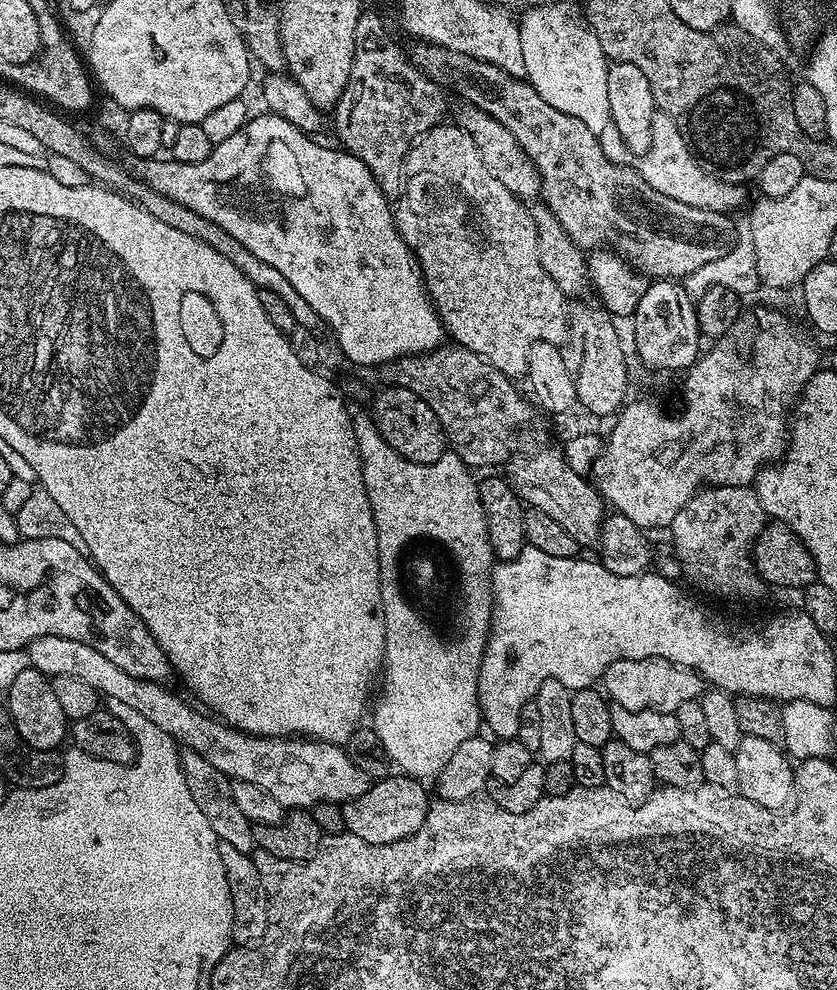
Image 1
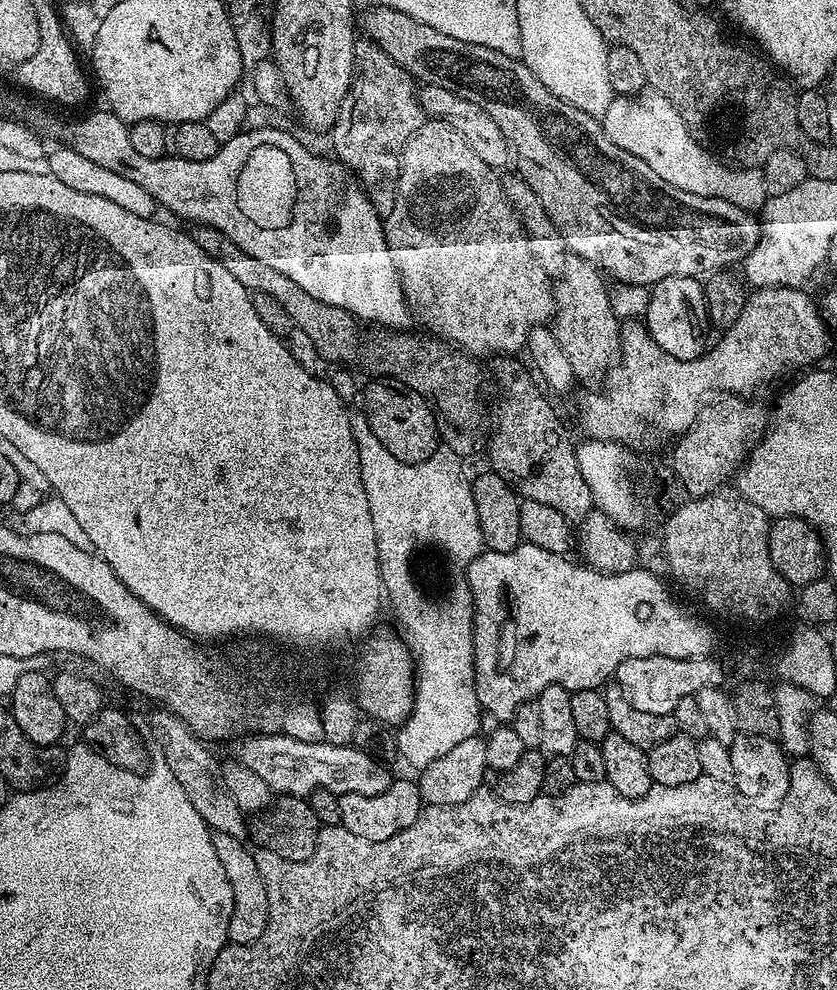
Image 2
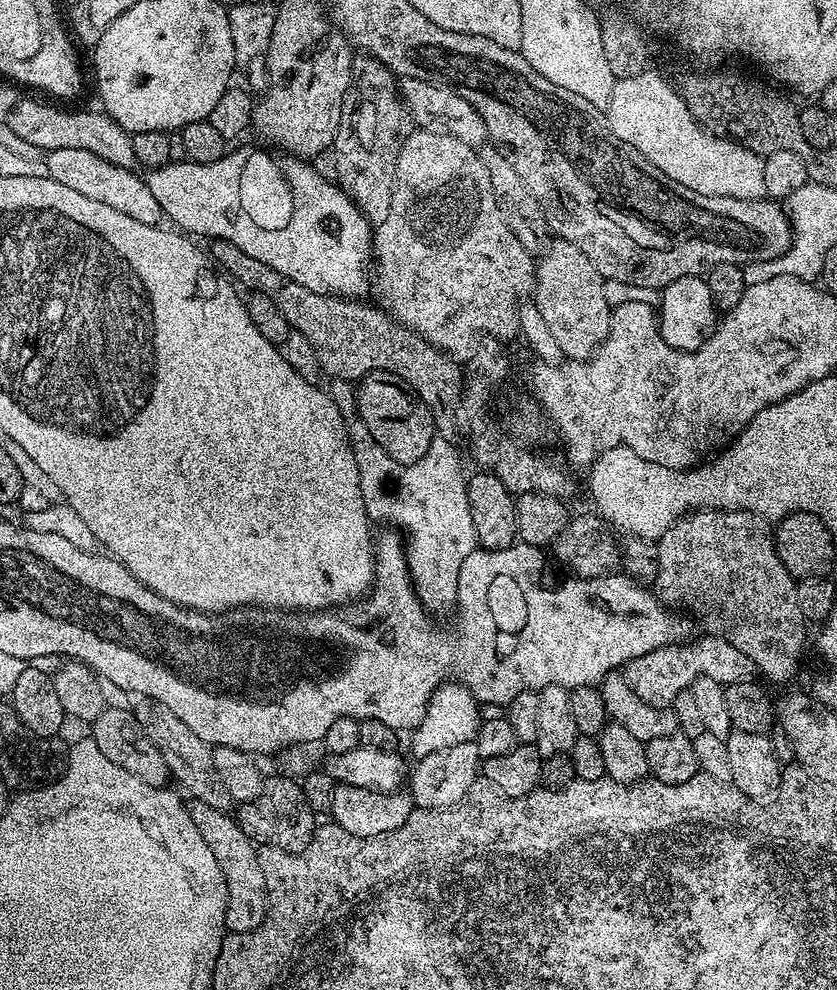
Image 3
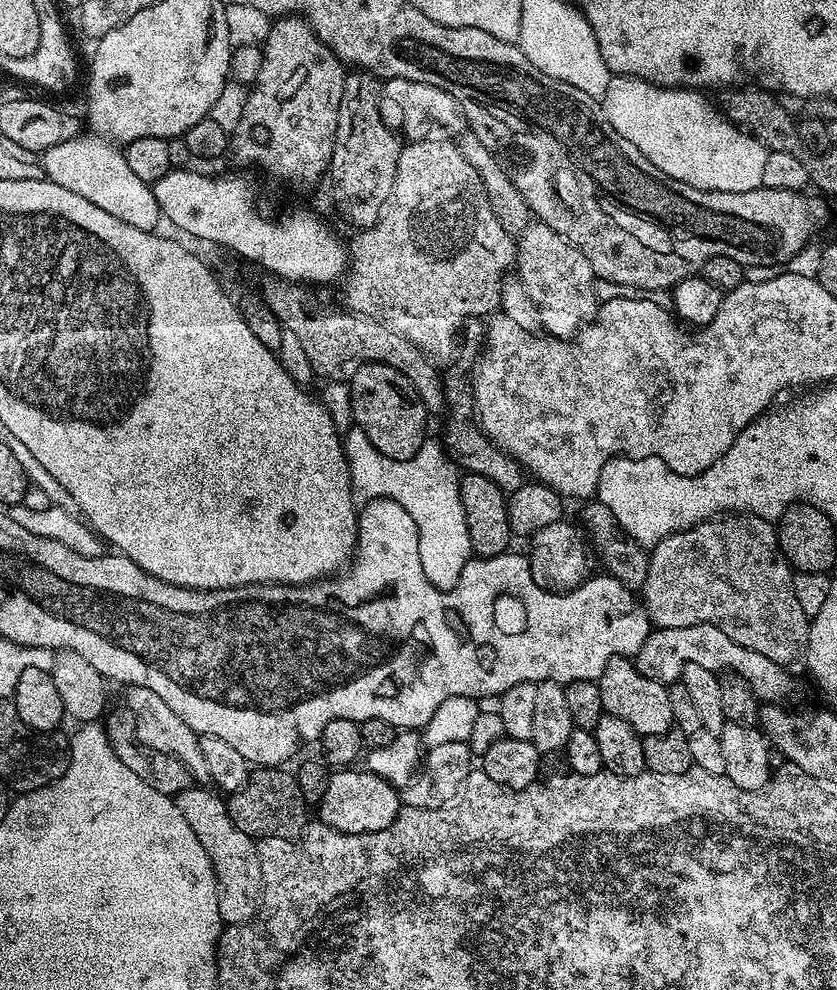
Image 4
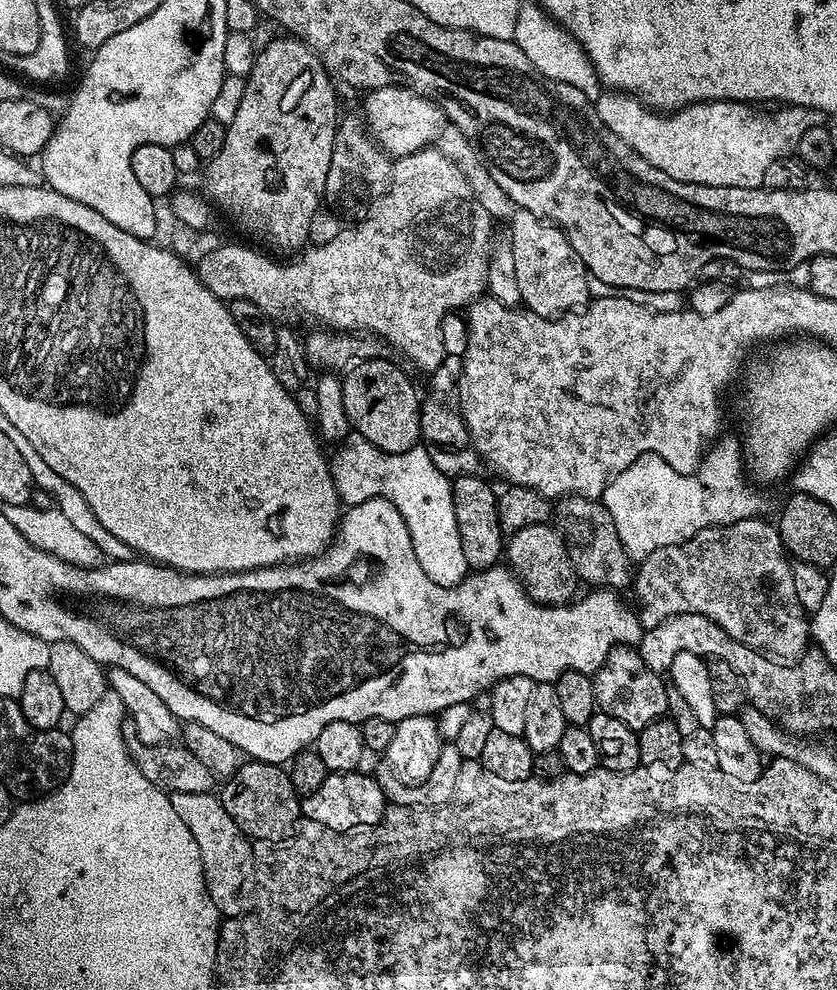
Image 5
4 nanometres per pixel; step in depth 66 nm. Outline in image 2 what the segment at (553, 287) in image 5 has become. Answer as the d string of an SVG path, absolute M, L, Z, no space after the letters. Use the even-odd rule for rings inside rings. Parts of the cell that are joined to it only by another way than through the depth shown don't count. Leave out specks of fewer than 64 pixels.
M572 258L554 284L554 331L566 358L570 358L572 375L577 381L603 381L620 350L622 324L610 308L610 288L608 284L604 285L603 279L600 269L590 261Z

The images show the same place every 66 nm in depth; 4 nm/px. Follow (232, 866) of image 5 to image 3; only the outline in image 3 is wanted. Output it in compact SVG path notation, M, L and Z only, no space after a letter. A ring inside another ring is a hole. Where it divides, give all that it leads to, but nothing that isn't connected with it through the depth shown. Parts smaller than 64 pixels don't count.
M199 802L188 804L190 818L194 818L194 826L198 826L198 834L206 841L206 846L214 853L218 866L222 866L222 878L226 878L226 890L228 891L228 906L232 912L228 912L228 924L232 928L251 928L260 920L261 908L264 905L263 894L266 893L266 878L262 874L262 866L258 862L258 848L246 834L242 834L240 825L231 815L220 810L214 810L214 806L206 806Z

